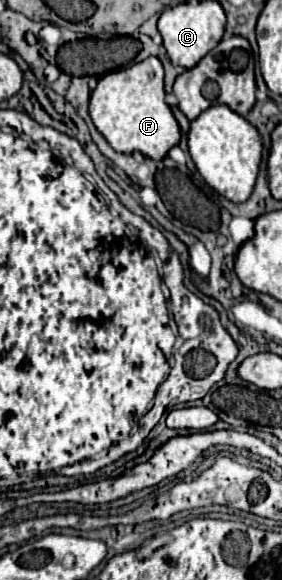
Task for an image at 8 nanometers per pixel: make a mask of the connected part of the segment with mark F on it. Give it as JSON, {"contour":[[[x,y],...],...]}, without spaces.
{"contour":[[[155,56],[101,76],[89,98],[89,114],[95,128],[117,152],[141,152],[161,160],[181,138],[179,124],[165,102],[163,66]]]}

